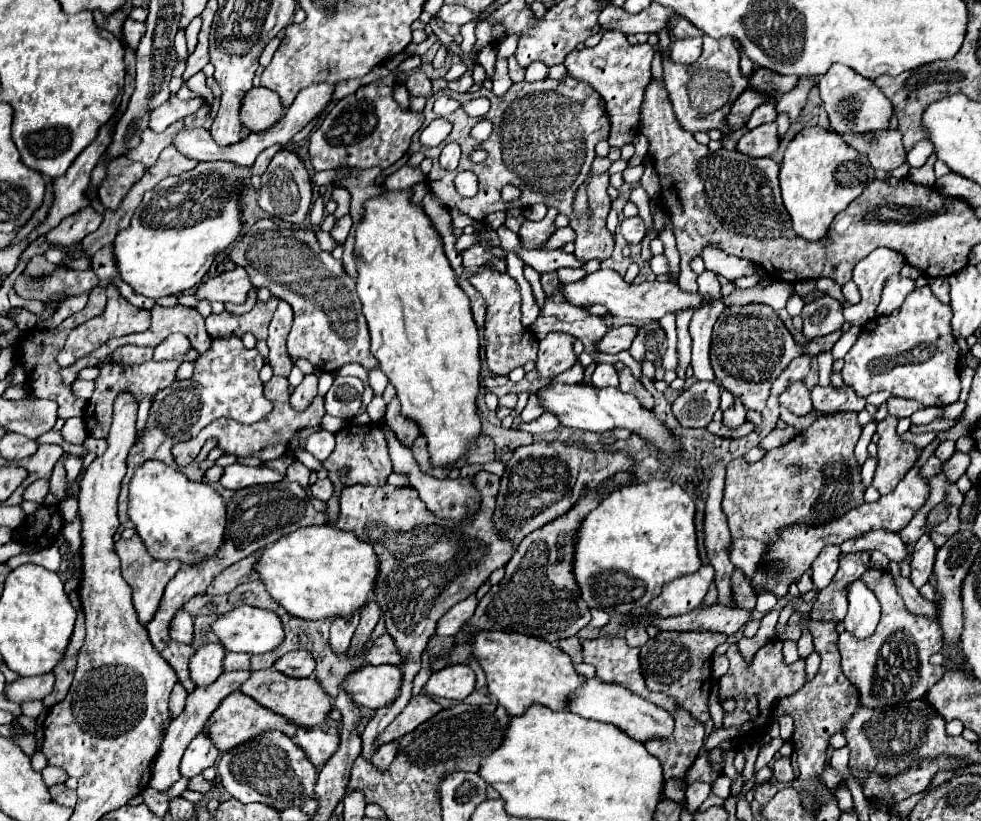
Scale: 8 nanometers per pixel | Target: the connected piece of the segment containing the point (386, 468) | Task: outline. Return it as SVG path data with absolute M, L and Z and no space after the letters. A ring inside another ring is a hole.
M350 424L338 430L336 434L336 450L332 452L332 458L324 460L322 466L328 470L328 480L334 484L334 494L326 502L326 522L334 524L340 514L340 490L344 486L354 486L354 484L372 484L372 486L382 486L386 484L386 478L392 474L392 460L388 454L388 442L384 436L384 428L380 424ZM348 466L350 472L348 476L338 476L338 470Z

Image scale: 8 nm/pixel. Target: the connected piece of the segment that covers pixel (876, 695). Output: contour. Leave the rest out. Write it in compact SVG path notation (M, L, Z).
M866 570L862 582L876 594L882 606L882 618L876 632L869 638L859 640L849 632L839 635L838 648L841 668L849 681L858 688L860 704L866 708L898 706L926 696L926 692L942 678L944 668L932 666L928 658L940 652L940 624L932 618L916 616L906 610L904 602L892 586L888 570Z

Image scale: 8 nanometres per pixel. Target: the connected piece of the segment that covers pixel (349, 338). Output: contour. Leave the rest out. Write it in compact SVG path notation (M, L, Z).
M258 220L230 250L230 262L244 268L250 276L254 288L268 288L276 298L286 300L294 310L294 324L288 334L288 352L292 360L304 358L324 372L336 372L346 364L360 364L368 372L378 366L376 358L370 352L370 334L366 320L362 316L362 306L356 294L356 282L344 272L342 260L332 258L330 252L320 250L316 234L312 230L292 230L278 228L272 220Z

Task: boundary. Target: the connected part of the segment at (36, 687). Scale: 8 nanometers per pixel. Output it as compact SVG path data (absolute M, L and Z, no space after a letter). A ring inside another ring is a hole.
M54 674L18 678L4 686L4 696L10 702L22 704L26 700L44 700L54 688Z

